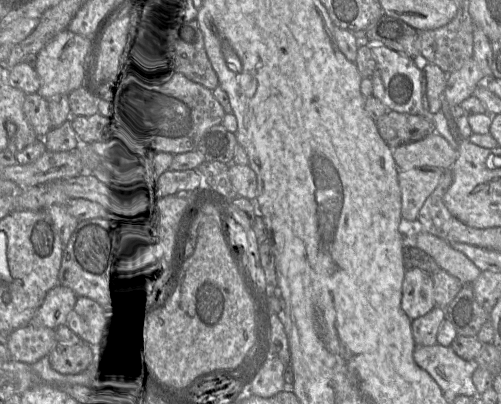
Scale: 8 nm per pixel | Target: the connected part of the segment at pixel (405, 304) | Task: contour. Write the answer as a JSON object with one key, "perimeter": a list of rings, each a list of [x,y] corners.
{"perimeter":[[[419,268],[406,270],[402,283],[401,308],[414,320],[436,307],[431,274]]]}

